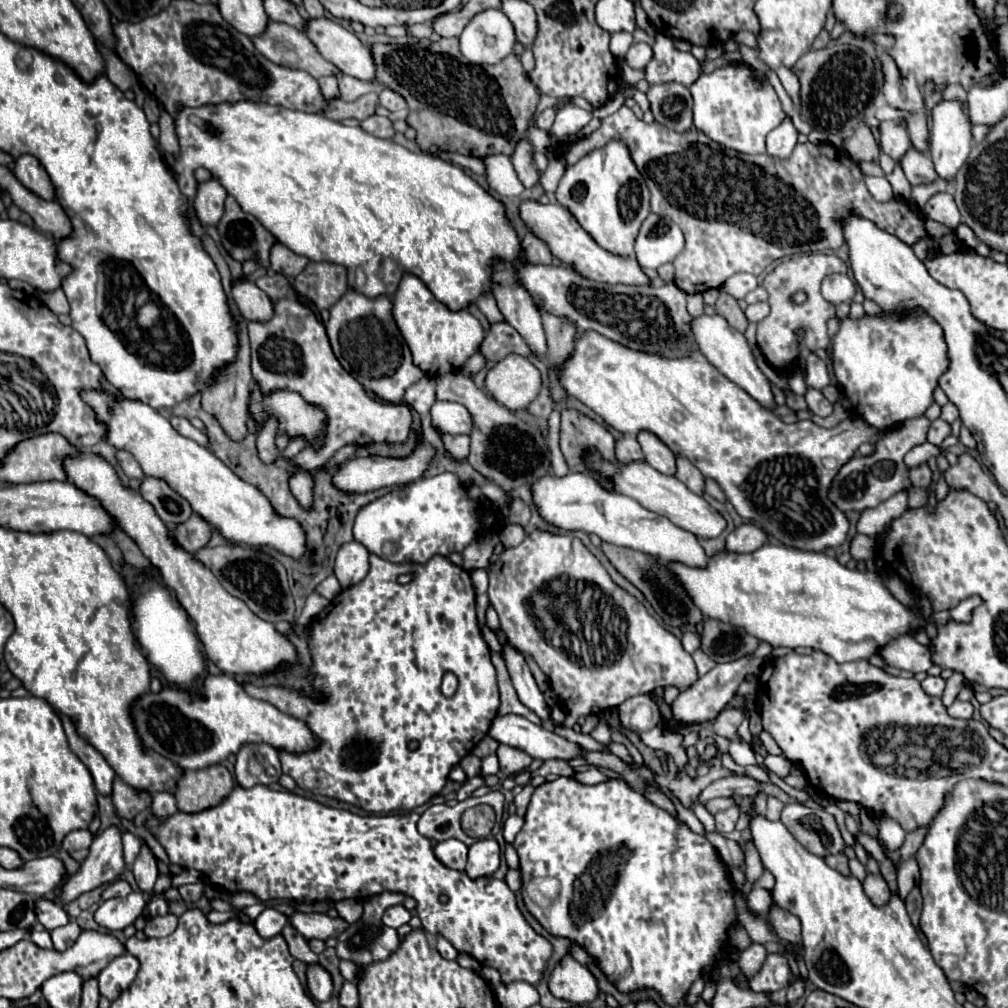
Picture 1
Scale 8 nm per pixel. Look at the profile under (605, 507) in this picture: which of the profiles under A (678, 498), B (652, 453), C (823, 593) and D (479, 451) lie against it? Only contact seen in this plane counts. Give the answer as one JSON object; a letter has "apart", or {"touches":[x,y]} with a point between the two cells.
{"A":{"touches":[656,513]},"B":"apart","C":{"touches":[688,565]},"D":{"touches":[541,477]}}

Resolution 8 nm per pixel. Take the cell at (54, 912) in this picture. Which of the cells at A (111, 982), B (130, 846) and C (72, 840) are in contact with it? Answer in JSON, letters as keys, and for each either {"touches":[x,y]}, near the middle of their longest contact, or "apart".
{"A":"apart","B":"apart","C":"apart"}

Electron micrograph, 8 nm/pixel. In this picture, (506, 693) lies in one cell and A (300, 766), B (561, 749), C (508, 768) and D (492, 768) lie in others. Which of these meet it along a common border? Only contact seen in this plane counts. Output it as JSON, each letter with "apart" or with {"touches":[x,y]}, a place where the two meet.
{"A":{"touches":[497,681]},"B":{"touches":[520,715]},"C":"apart","D":"apart"}

